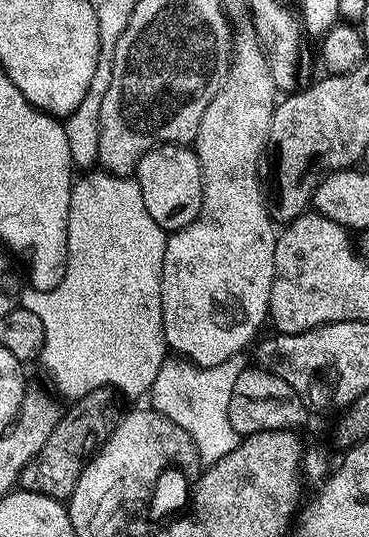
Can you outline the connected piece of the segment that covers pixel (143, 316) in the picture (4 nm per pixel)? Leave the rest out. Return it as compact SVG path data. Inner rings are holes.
M96 171L89 173L86 177L78 176L73 182L71 199L69 200L69 238L65 246L69 252L69 257L65 261L65 274L63 283L46 293L32 287L26 288L26 293L22 295L20 304L29 309L35 315L39 315L43 323L43 335L45 336L45 346L41 349L40 360L45 361L49 368L49 373L53 376L53 381L65 393L70 393L70 398L76 399L87 395L92 389L104 389L112 387L118 394L126 393L129 397L141 397L152 390L155 383L155 375L159 375L159 367L167 359L167 346L165 343L165 328L163 327L163 315L161 314L161 272L163 271L163 251L167 240L166 230L151 219L147 211L147 203L143 203L143 191L139 183L133 177L115 177L111 173Z

